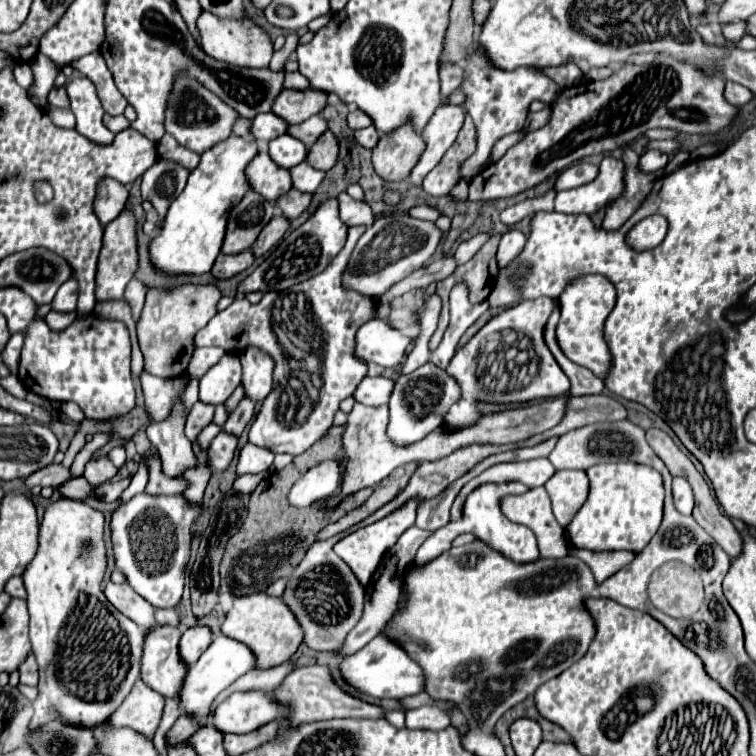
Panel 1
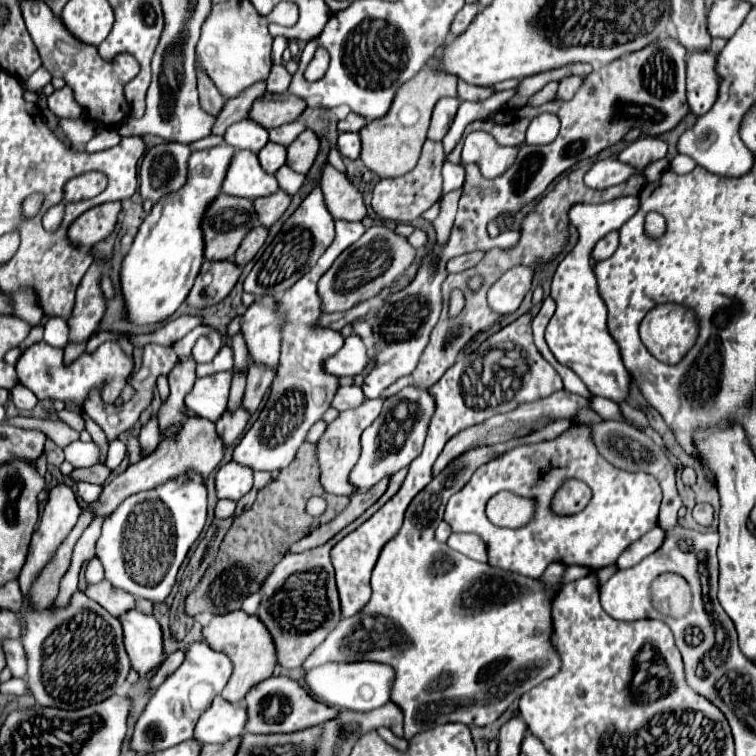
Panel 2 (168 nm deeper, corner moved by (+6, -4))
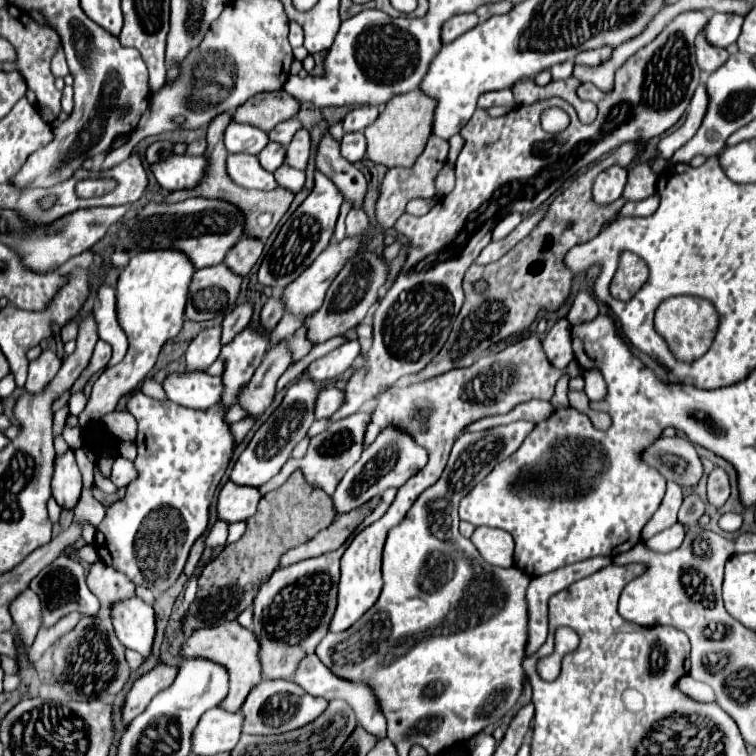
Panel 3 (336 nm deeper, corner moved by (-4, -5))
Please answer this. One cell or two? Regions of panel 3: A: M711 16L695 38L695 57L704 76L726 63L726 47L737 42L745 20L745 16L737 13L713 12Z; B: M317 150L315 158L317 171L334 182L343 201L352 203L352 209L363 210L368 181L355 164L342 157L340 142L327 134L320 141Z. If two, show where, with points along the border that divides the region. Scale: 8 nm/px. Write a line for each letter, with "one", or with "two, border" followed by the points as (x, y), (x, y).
A: two, border (705, 29), (705, 36), (713, 44), (725, 48)
B: one

